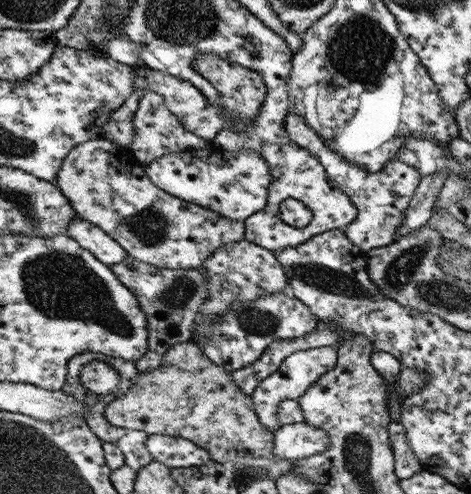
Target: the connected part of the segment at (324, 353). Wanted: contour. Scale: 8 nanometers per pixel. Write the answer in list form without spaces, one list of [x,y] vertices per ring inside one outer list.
[[[335,346],[311,348],[288,356],[287,359],[283,360],[283,365],[274,374],[264,379],[252,394],[255,412],[258,414],[259,420],[266,428],[275,433],[282,426],[278,415],[279,404],[286,399],[298,400],[312,383],[315,383],[322,375],[336,367],[338,362],[339,353]]]

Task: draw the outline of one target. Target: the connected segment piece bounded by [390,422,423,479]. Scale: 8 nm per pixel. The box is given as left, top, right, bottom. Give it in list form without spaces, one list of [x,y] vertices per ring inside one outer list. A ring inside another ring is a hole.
[[[399,422],[390,424],[391,448],[395,453],[395,475],[410,478],[423,470],[418,458],[408,444],[405,428]]]

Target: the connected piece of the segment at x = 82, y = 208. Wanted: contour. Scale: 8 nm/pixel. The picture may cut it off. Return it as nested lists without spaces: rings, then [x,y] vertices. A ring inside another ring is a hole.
[[[103,136],[88,140],[68,152],[67,159],[59,168],[55,183],[71,201],[76,215],[94,224],[112,237],[132,258],[163,269],[195,269],[220,247],[245,239],[245,221],[232,221],[210,208],[182,200],[158,188],[128,149],[105,140]]]

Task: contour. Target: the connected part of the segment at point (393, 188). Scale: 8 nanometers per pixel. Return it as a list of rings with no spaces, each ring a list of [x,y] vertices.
[[[294,108],[288,109],[288,118],[284,122],[284,127],[296,145],[308,149],[312,155],[319,158],[319,161],[324,164],[330,180],[338,188],[343,189],[351,197],[355,207],[359,209],[359,218],[345,231],[348,240],[360,245],[360,248],[365,251],[392,244],[396,240],[398,228],[404,222],[408,202],[412,200],[414,190],[418,188],[423,177],[419,169],[398,159],[388,160],[382,171],[371,173],[366,169],[361,169],[357,164],[342,160],[336,152],[332,152],[328,146],[324,146],[324,141],[320,140],[320,136],[312,128],[304,124],[304,120],[296,114]]]

